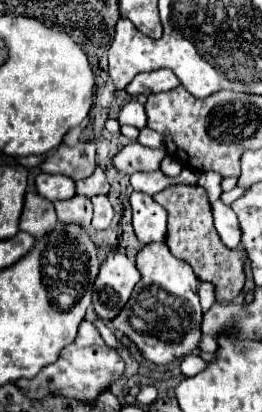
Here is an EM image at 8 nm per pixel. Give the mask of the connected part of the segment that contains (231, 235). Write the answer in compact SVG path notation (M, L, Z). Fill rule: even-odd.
M221 200L213 205L213 220L215 229L221 237L221 241L227 247L239 247L239 239L241 239L241 229L239 229L239 221L231 207L223 205Z

